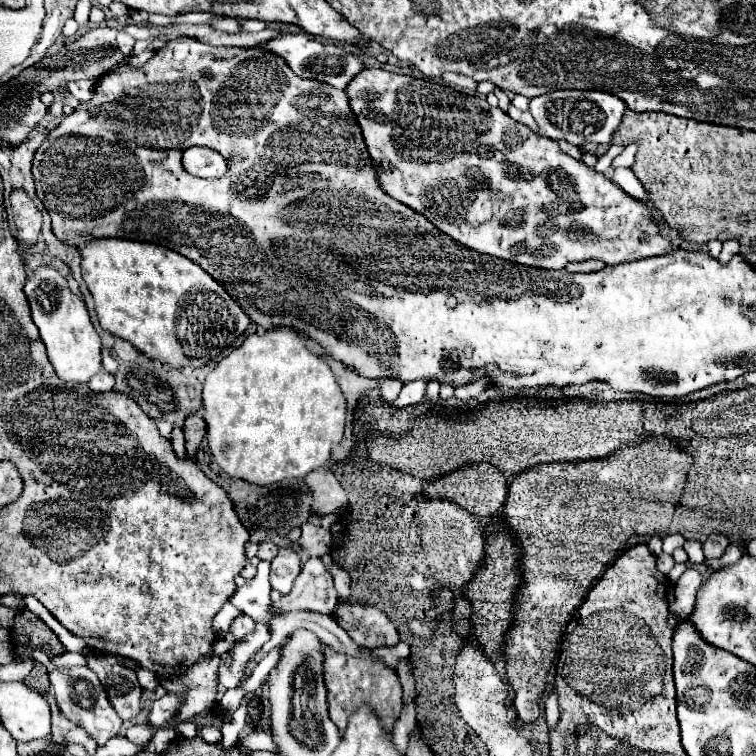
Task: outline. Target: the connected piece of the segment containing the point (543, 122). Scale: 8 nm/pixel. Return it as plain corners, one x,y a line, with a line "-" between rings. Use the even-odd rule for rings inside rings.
553,91
535,97
529,103
529,111
539,125
541,135
547,135
555,141
567,139
575,145
583,145
587,141
609,143
623,121
625,109
625,101
607,91

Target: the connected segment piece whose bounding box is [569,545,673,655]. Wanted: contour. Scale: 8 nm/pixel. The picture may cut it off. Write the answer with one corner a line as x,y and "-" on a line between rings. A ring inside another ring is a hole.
635,545
629,551
625,551
597,581
593,591
585,597
583,605
579,607
575,619
569,623
569,627
579,627
591,611
617,611
617,609
627,609
631,615
639,615
643,623
647,623
649,631
655,631
655,639
659,639
659,647
667,651
667,655
673,655
671,651
671,639
673,639
673,629
667,623
669,617
669,601
667,601
667,589
669,589
669,579
657,571
657,557
647,549
647,545

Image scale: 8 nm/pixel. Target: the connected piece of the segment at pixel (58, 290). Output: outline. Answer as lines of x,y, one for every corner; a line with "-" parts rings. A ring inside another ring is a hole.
51,265
37,267
25,283
25,295
31,305
31,315
39,327
41,339
47,347
47,357
55,367
55,373
73,383
87,383
101,365
101,337
91,323
87,305
81,297
71,293
67,279

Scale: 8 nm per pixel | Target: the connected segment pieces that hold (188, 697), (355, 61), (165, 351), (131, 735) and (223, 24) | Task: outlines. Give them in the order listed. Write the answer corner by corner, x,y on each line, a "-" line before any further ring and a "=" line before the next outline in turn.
211,655
197,663
181,677
167,677
161,681
167,693
183,695
179,707
175,711
175,719
189,721
197,713
215,711
217,709
217,669
221,657
=
287,33
287,35
277,37
277,39
261,45
261,47
281,55
299,77
317,79
317,81
329,83
329,85
333,85
337,89
345,89
355,79
355,75
359,75
365,69
365,63
359,57
355,57
353,53
345,51
341,45
309,39
309,35
305,35
305,33
295,33
295,35
=
93,239
81,247
83,279
95,299
99,323
115,337
127,339
149,359
205,367
249,327
249,317
231,295
197,263
163,245
129,239
=
133,725
133,727
127,729
125,737
127,737
129,741
133,741
135,745
145,747
145,745
151,741
151,727
147,727
147,725
=
219,19
219,21
213,21
211,27
217,31
225,31
225,33
241,33
243,31
235,19

